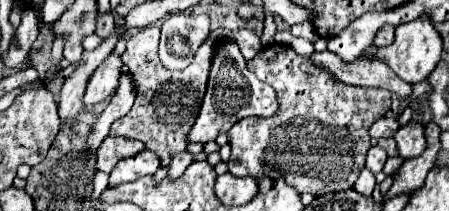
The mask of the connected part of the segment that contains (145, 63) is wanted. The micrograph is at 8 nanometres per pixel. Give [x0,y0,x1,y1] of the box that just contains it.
[109,26,263,166]

